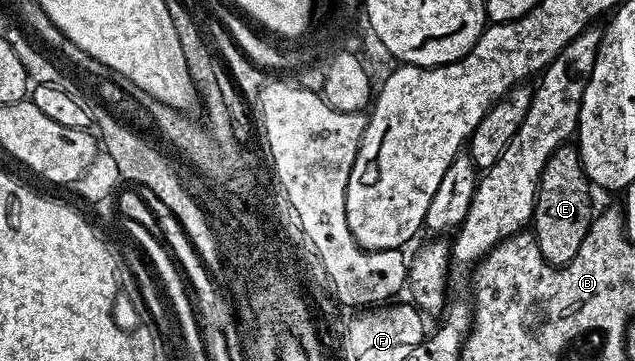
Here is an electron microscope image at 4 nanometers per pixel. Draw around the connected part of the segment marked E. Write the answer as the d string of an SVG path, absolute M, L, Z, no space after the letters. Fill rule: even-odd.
M571 144L557 147L539 177L533 217L537 248L541 248L541 256L545 256L551 266L564 266L577 256L577 248L581 248L581 240L585 240L587 229L591 227L591 193L593 187L583 171L578 149Z

